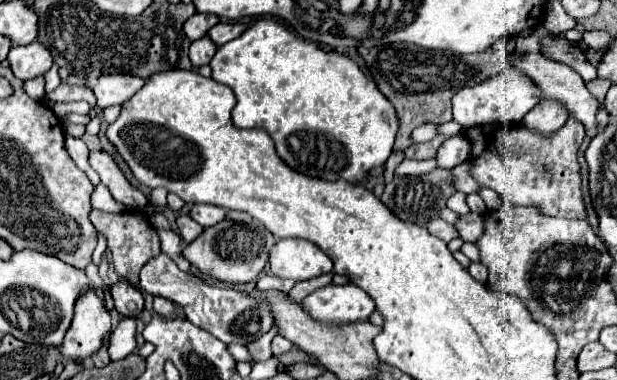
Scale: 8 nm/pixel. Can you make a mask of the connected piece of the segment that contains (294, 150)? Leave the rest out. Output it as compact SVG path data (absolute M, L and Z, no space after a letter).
M261 19L239 35L239 39L219 47L209 65L213 69L213 79L229 85L237 95L237 105L231 115L233 125L241 129L263 127L275 141L279 157L299 173L327 181L345 179L349 183L359 183L369 169L385 165L391 155L399 121L395 109L383 99L377 85L367 79L349 57L327 53L295 37L275 19Z

